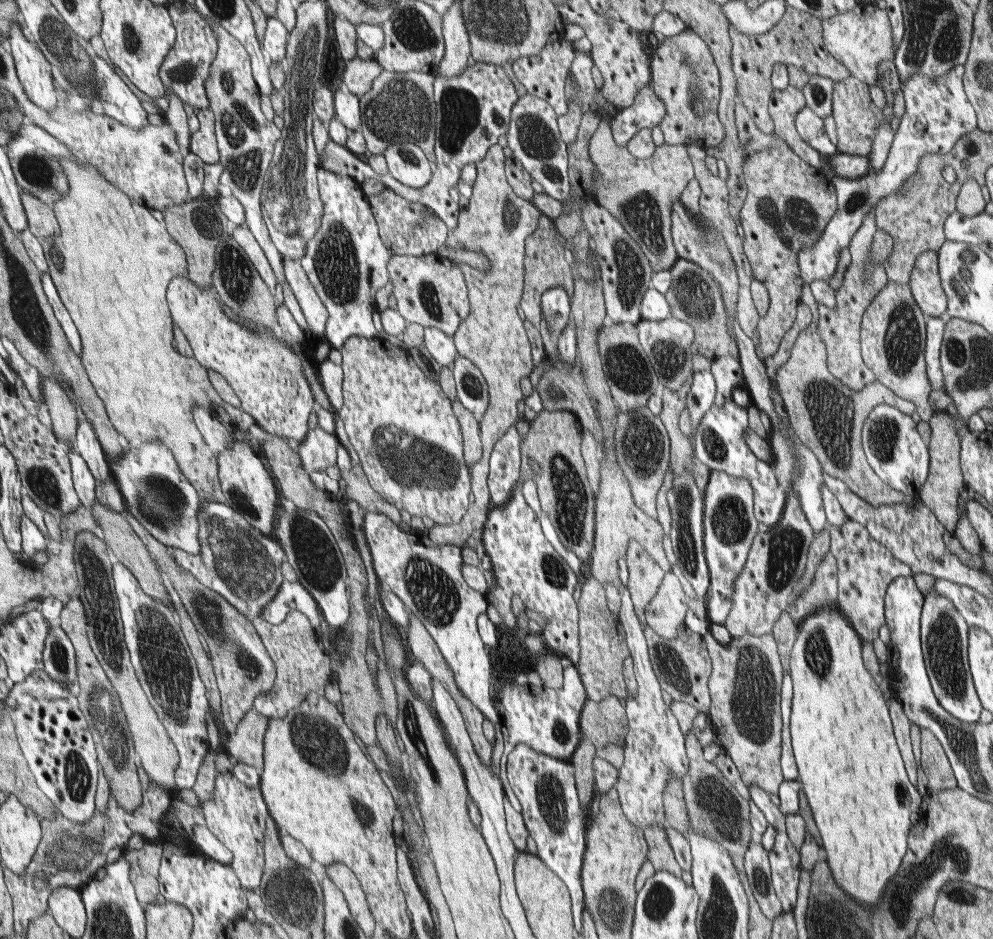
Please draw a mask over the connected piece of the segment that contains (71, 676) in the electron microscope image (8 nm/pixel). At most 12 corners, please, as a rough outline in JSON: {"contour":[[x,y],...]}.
{"contour":[[61,626],[50,627],[44,671],[71,687],[75,648]]}

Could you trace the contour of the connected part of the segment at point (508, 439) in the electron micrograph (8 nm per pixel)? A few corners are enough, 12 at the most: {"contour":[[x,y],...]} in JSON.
{"contour":[[514,423],[491,452],[487,485],[493,507],[510,500],[522,476]]}

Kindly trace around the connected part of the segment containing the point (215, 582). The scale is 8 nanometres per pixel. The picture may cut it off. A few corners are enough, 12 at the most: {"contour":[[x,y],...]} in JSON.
{"contour":[[202,500],[176,564],[250,620],[282,585],[278,541]]}

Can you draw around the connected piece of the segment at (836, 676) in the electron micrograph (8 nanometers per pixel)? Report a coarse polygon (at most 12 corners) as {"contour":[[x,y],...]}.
{"contour":[[839,609],[790,653],[792,746],[833,882],[864,908],[922,797]]}

